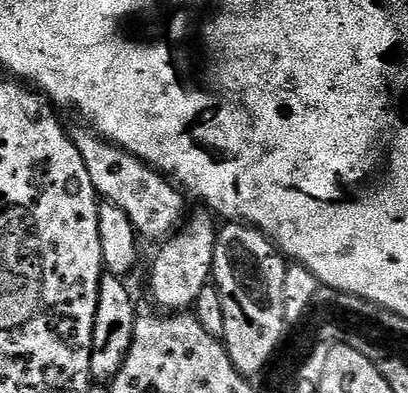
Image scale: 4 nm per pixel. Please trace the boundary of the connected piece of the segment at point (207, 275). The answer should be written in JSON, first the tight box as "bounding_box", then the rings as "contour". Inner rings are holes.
{"bounding_box":[150,213,218,311],"contour":[[[191,213],[178,233],[161,243],[162,251],[154,258],[154,267],[150,270],[150,294],[158,305],[155,307],[163,311],[189,311],[196,296],[200,296],[203,288],[211,285],[214,273],[214,245],[218,239],[218,230],[216,225],[214,226],[215,219],[209,213],[201,213]]]}

